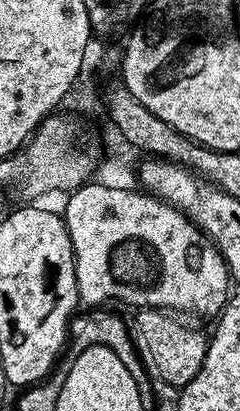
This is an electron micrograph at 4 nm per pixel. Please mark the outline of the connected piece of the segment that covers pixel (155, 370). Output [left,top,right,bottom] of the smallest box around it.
[128,308,207,390]

